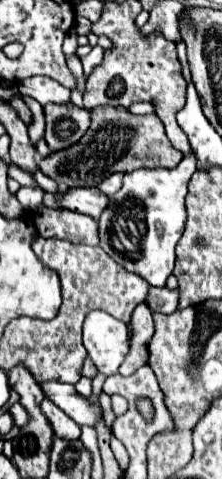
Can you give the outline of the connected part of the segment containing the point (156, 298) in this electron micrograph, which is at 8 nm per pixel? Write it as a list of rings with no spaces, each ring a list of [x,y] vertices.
[[[167,285],[165,287],[151,287],[147,303],[149,303],[151,311],[173,313],[179,303],[179,289],[169,289]]]

